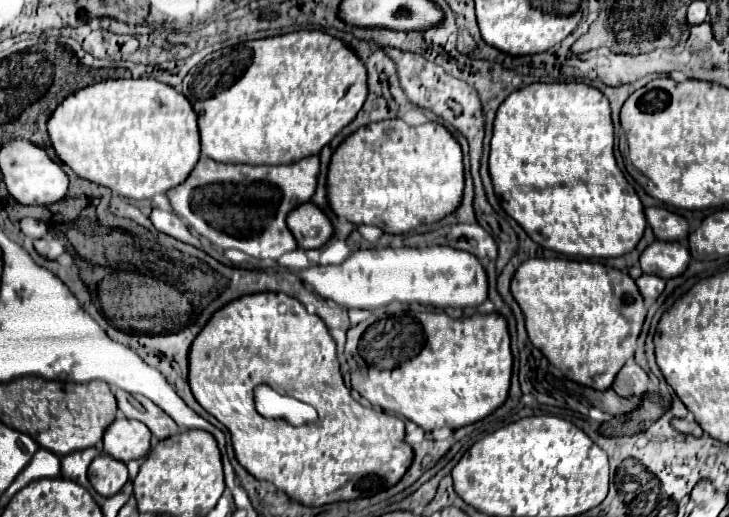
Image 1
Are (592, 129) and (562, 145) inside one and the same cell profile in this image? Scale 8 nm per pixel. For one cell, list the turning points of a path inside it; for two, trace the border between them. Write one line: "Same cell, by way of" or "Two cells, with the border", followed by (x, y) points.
Same cell, by way of (589, 130), (583, 140)

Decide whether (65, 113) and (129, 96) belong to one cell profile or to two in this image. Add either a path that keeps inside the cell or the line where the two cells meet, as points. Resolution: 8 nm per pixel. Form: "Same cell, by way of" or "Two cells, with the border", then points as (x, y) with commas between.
Same cell, by way of (98, 94)

